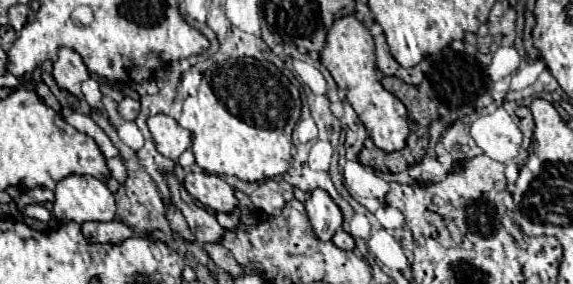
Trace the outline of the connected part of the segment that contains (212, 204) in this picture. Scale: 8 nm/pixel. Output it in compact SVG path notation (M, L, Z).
M192 169L184 177L184 187L196 201L200 201L204 207L212 211L232 213L234 207L238 205L238 199L234 197L234 189L218 175Z

